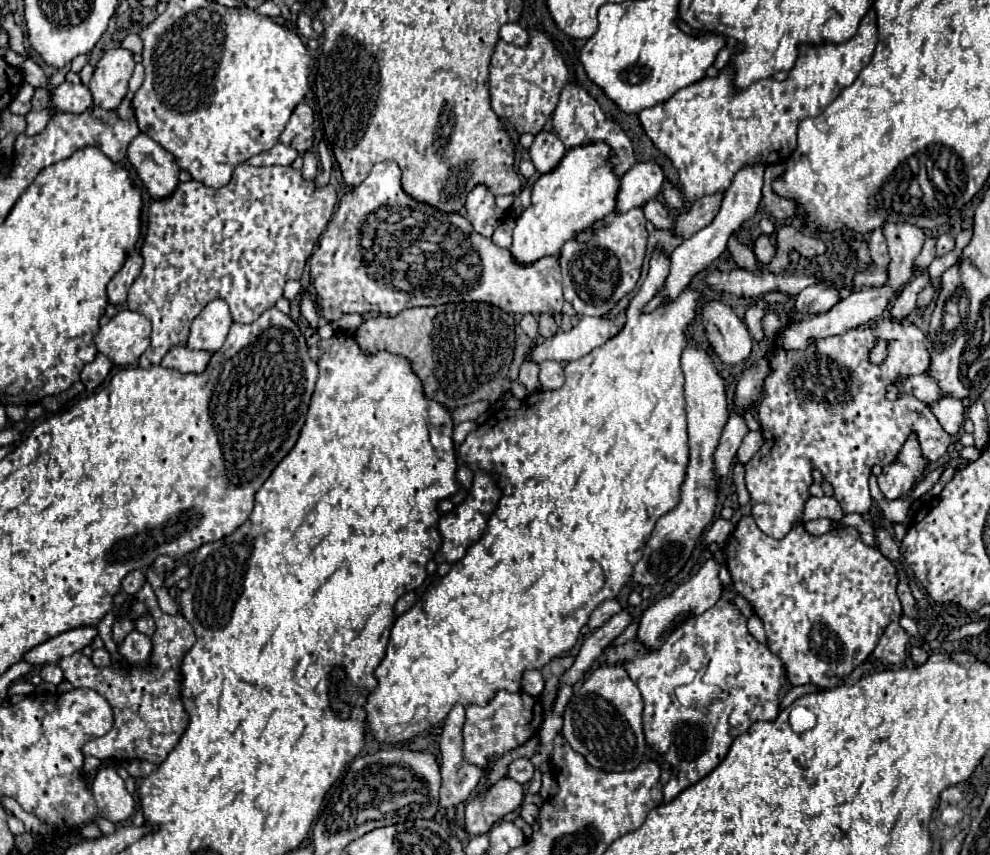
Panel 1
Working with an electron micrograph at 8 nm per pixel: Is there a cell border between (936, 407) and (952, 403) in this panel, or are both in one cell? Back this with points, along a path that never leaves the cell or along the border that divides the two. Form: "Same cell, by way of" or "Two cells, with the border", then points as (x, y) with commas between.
Same cell, by way of (937, 410)

